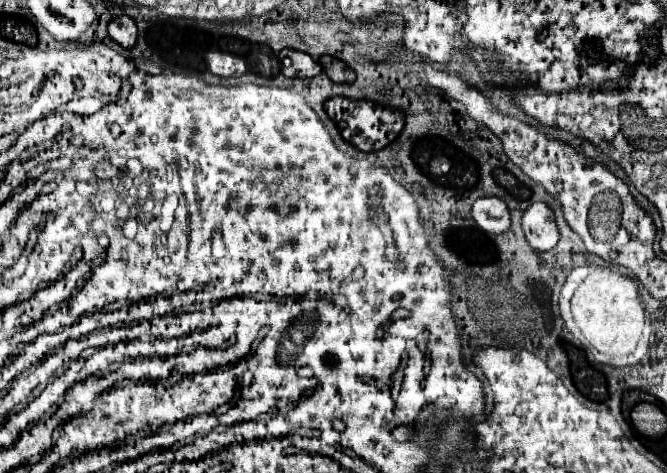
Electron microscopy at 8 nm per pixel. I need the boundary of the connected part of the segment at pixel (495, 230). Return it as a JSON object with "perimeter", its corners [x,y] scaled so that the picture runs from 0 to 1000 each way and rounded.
{"perimeter":[[[720,419],[711,427],[705,457],[729,495],[753,495],[765,478],[762,436],[750,419]]]}

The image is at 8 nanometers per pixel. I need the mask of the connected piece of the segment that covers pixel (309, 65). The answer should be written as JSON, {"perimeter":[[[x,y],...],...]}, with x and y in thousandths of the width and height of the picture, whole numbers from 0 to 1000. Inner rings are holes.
{"perimeter":[[[429,101],[420,110],[423,156],[432,165],[471,165],[483,152],[483,140],[468,127],[459,110]]]}

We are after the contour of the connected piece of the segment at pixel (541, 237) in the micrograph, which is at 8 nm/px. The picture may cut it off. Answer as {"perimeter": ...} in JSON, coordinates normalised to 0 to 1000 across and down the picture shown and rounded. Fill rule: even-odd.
{"perimeter":[[[801,427],[783,452],[783,486],[789,495],[792,516],[801,529],[825,529],[837,516],[837,486],[831,474],[831,457],[816,427]]]}

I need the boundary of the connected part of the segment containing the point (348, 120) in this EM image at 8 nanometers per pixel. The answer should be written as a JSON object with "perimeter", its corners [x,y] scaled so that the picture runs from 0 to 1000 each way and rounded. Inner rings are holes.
{"perimeter":[[[495,207],[486,220],[489,241],[501,254],[501,262],[510,275],[510,288],[525,300],[531,313],[537,313],[540,321],[567,321],[576,309],[582,309],[585,300],[591,300],[591,292],[600,283],[600,275],[606,271],[606,241],[597,233],[585,233],[585,228],[573,228],[564,224],[561,216],[549,216],[549,211],[525,211],[525,207]]]}

